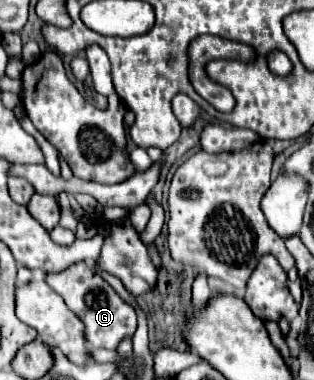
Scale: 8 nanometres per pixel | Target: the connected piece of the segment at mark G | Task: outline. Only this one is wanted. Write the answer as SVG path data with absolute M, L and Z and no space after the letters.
M84 261L70 265L62 273L48 273L46 283L64 299L68 309L78 315L84 323L86 345L88 347L104 347L116 349L124 337L132 337L136 331L136 313L130 305L126 305L118 293L100 277L96 275Z

